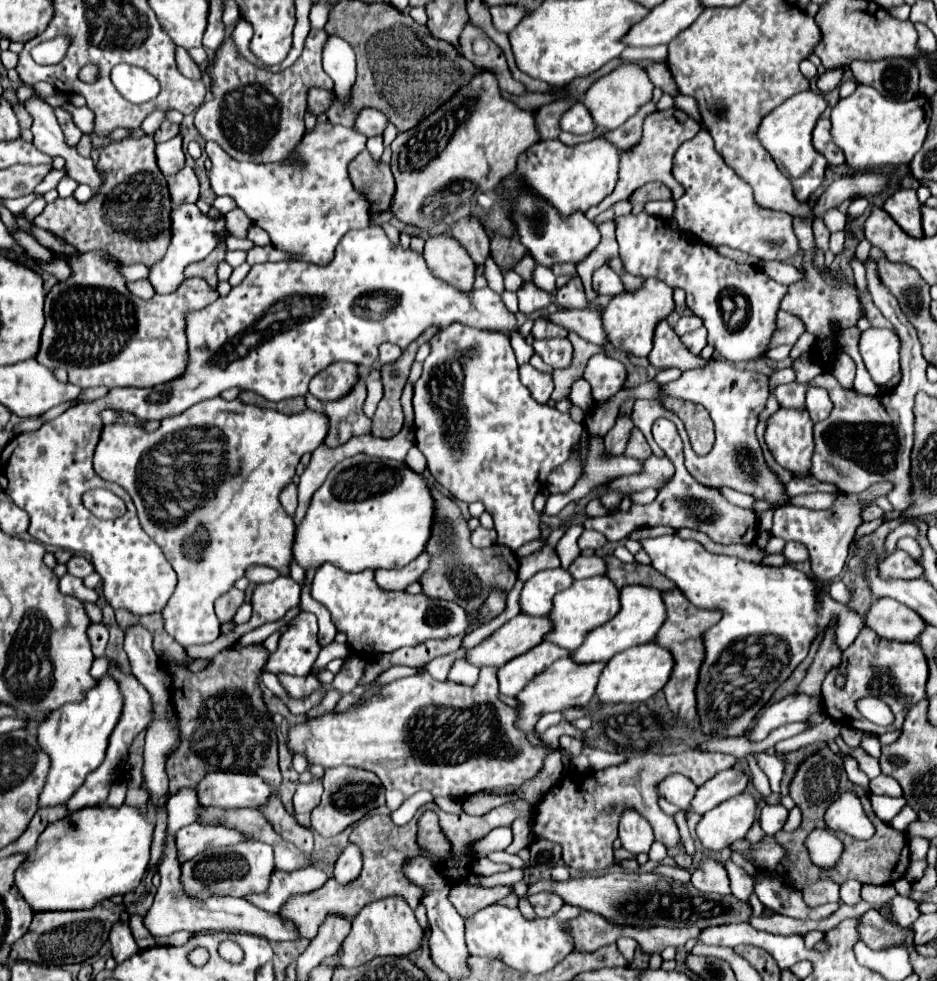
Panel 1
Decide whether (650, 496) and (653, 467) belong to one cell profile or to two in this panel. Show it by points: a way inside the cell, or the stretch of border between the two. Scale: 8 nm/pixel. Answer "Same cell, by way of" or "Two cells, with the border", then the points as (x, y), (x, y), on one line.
Two cells, with the border (628, 494), (629, 491), (643, 490), (646, 488), (655, 488), (658, 491)

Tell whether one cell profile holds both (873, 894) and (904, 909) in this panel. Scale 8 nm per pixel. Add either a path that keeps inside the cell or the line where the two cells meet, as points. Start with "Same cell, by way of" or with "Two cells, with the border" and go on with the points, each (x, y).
Two cells, with the border (897, 895), (889, 905), (889, 909), (891, 909), (891, 913), (893, 914), (893, 919), (897, 922), (897, 926)

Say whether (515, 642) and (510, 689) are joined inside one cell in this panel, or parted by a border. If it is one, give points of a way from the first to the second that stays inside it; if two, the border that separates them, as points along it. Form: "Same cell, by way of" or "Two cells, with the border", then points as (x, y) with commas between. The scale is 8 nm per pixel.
Two cells, with the border (497, 669), (510, 662), (510, 660), (517, 658), (520, 654), (535, 648), (543, 641)

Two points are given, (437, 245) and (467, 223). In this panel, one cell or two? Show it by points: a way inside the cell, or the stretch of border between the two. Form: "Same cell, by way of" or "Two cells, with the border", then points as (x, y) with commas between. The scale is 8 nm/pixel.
Two cells, with the border (449, 233), (451, 237), (454, 237), (465, 248), (465, 251), (468, 252), (470, 258), (472, 258), (472, 260), (474, 261), (475, 267)

